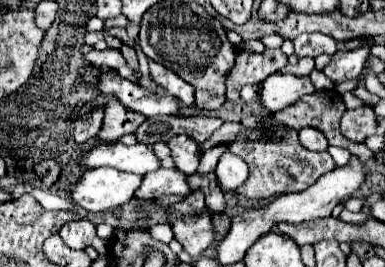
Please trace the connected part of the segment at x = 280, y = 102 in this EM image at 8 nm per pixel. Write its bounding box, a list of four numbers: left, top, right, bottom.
[258,73,314,115]

